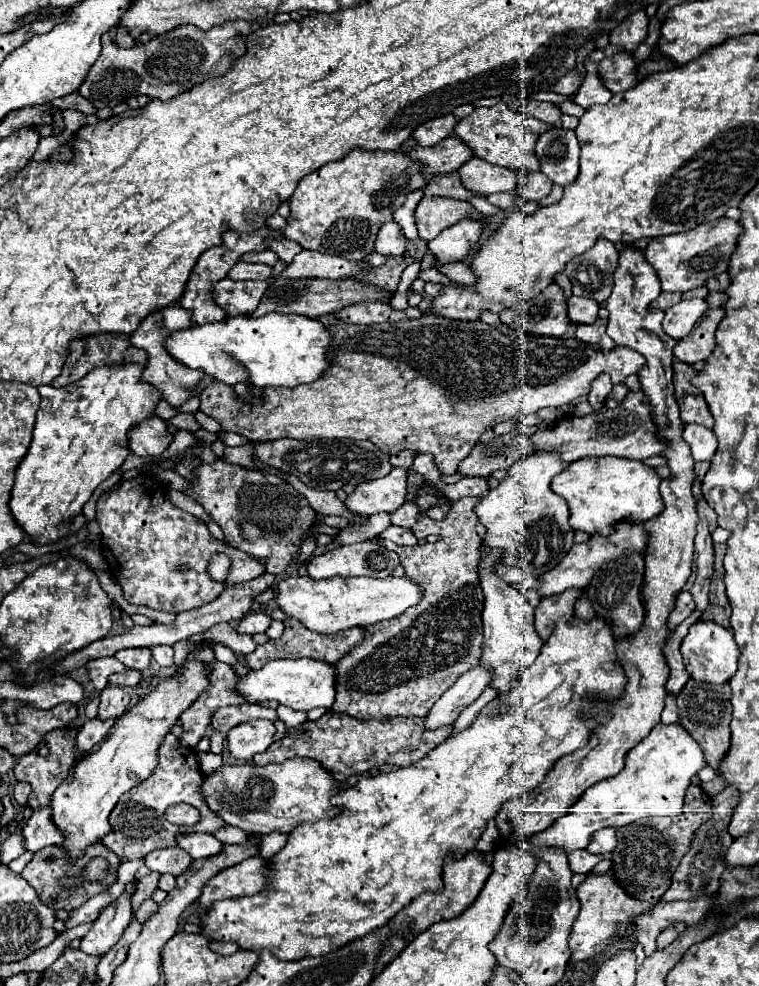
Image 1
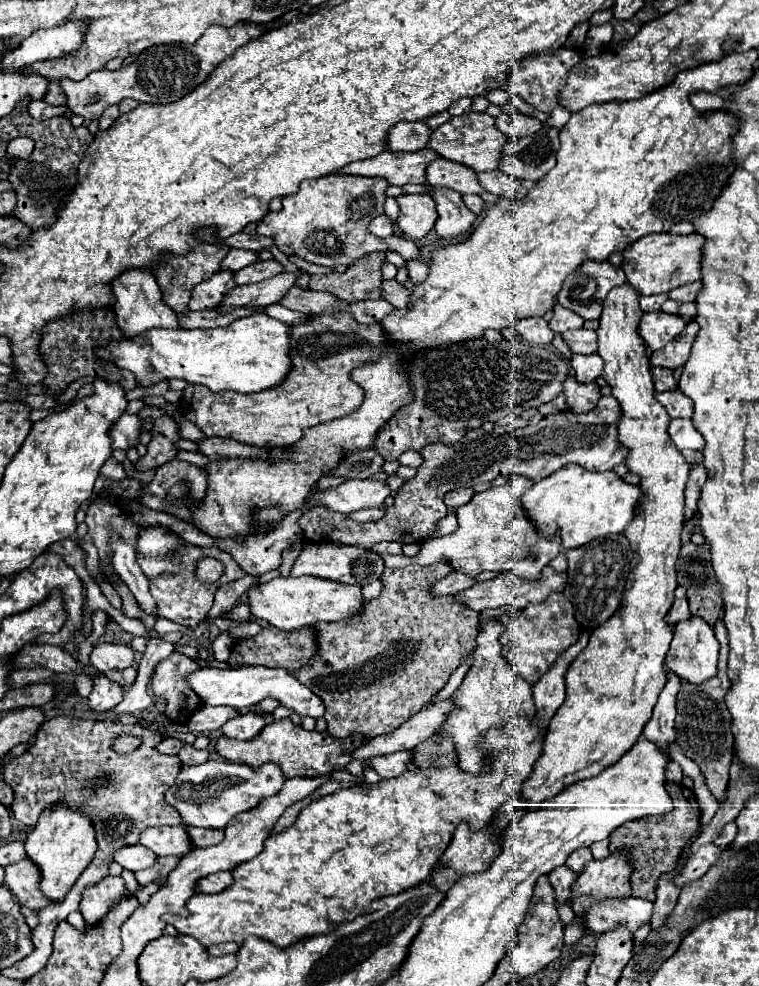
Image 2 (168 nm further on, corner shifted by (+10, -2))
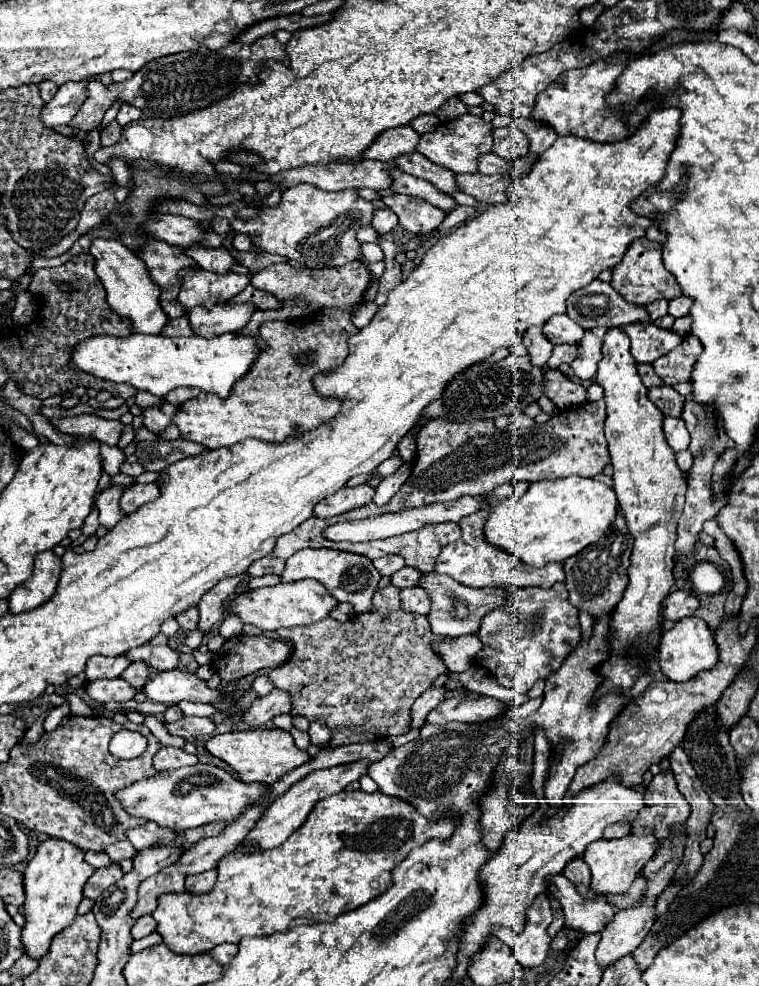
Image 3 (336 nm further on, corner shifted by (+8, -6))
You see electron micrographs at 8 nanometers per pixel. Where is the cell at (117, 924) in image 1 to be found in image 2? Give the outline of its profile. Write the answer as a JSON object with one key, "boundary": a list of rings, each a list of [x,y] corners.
{"boundary":[[[106,877],[98,885],[86,889],[80,901],[80,913],[86,921],[86,927],[100,925],[100,921],[108,915],[124,891],[126,883],[122,877]]]}

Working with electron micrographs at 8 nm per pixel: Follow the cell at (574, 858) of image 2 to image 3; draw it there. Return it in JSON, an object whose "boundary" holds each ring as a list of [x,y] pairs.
{"boundary":[[[584,859],[570,861],[570,865],[566,865],[566,869],[562,873],[574,883],[574,887],[578,887],[580,895],[584,895],[586,899],[598,897],[598,893],[594,893],[590,889],[590,867],[584,863]]]}

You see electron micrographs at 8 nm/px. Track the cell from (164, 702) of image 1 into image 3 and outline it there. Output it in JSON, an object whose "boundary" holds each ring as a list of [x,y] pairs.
{"boundary":[[[46,839],[40,843],[34,859],[24,869],[24,927],[22,927],[22,945],[24,953],[32,959],[42,959],[52,939],[76,917],[78,905],[82,901],[82,889],[88,877],[94,873],[94,867],[84,861],[84,851],[76,845],[62,839]]]}

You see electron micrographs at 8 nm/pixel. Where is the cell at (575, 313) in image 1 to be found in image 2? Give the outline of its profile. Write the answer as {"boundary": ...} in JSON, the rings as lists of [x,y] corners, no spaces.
{"boundary":[[[556,305],[554,307],[554,317],[550,321],[550,329],[556,331],[556,333],[564,333],[568,329],[580,329],[582,323],[584,323],[584,319],[580,319],[578,313],[572,313],[566,307]]]}

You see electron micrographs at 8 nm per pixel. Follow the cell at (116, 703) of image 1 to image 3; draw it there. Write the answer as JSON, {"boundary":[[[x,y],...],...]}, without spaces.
{"boundary":[[[98,679],[98,681],[90,681],[86,685],[86,693],[92,701],[106,705],[110,701],[128,701],[134,699],[136,689],[126,683],[124,679]]]}

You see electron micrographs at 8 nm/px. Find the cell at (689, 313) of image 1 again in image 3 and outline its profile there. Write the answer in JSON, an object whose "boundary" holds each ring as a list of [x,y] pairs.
{"boundary":[[[632,323],[620,329],[630,337],[630,353],[636,363],[654,363],[682,343],[680,335],[660,329],[654,323]]]}

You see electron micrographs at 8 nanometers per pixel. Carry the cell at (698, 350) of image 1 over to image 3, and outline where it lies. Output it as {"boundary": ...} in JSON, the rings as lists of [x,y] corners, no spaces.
{"boundary":[[[690,333],[690,335],[686,335],[682,339],[682,343],[674,351],[670,351],[668,355],[654,361],[652,367],[654,367],[656,375],[666,385],[684,383],[684,381],[690,381],[692,369],[694,369],[694,365],[698,361],[700,353],[702,353],[702,343],[698,341],[698,337],[694,337]]]}

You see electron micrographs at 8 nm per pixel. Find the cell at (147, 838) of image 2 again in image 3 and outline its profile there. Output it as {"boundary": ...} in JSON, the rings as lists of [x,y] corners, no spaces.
{"boundary":[[[148,821],[146,825],[126,831],[126,837],[138,851],[156,845],[158,841],[166,841],[166,843],[174,841],[174,833],[170,833],[170,829],[162,829],[160,825],[154,825],[154,821]]]}

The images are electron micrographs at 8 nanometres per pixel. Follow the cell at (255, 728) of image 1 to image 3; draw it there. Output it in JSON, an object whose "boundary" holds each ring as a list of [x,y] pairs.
{"boundary":[[[274,689],[272,693],[258,697],[250,709],[244,713],[244,723],[246,727],[262,727],[268,721],[272,721],[276,715],[290,713],[292,703],[290,703],[290,693],[282,693],[282,689]]]}

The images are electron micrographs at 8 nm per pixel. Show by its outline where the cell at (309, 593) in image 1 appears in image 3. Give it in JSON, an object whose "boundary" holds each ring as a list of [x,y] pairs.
{"boundary":[[[302,579],[294,583],[278,583],[274,587],[262,587],[254,591],[246,591],[236,595],[228,603],[228,613],[238,615],[242,623],[250,623],[260,627],[262,631],[276,631],[280,627],[296,627],[296,625],[310,625],[316,623],[338,605],[328,591],[314,579]]]}

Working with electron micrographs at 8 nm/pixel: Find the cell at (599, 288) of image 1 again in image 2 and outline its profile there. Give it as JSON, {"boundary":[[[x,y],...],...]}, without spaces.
{"boundary":[[[584,261],[564,279],[558,303],[580,313],[584,319],[598,319],[608,291],[624,281],[626,275],[622,267],[616,267],[610,261]]]}

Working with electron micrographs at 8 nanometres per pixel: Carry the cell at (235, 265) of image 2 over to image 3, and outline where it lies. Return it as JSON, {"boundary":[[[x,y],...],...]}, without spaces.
{"boundary":[[[194,245],[194,249],[186,249],[186,253],[190,253],[190,257],[194,257],[194,261],[200,267],[204,267],[206,271],[214,271],[214,273],[228,273],[230,267],[236,263],[236,259],[228,253],[226,247],[198,249],[198,245]]]}

